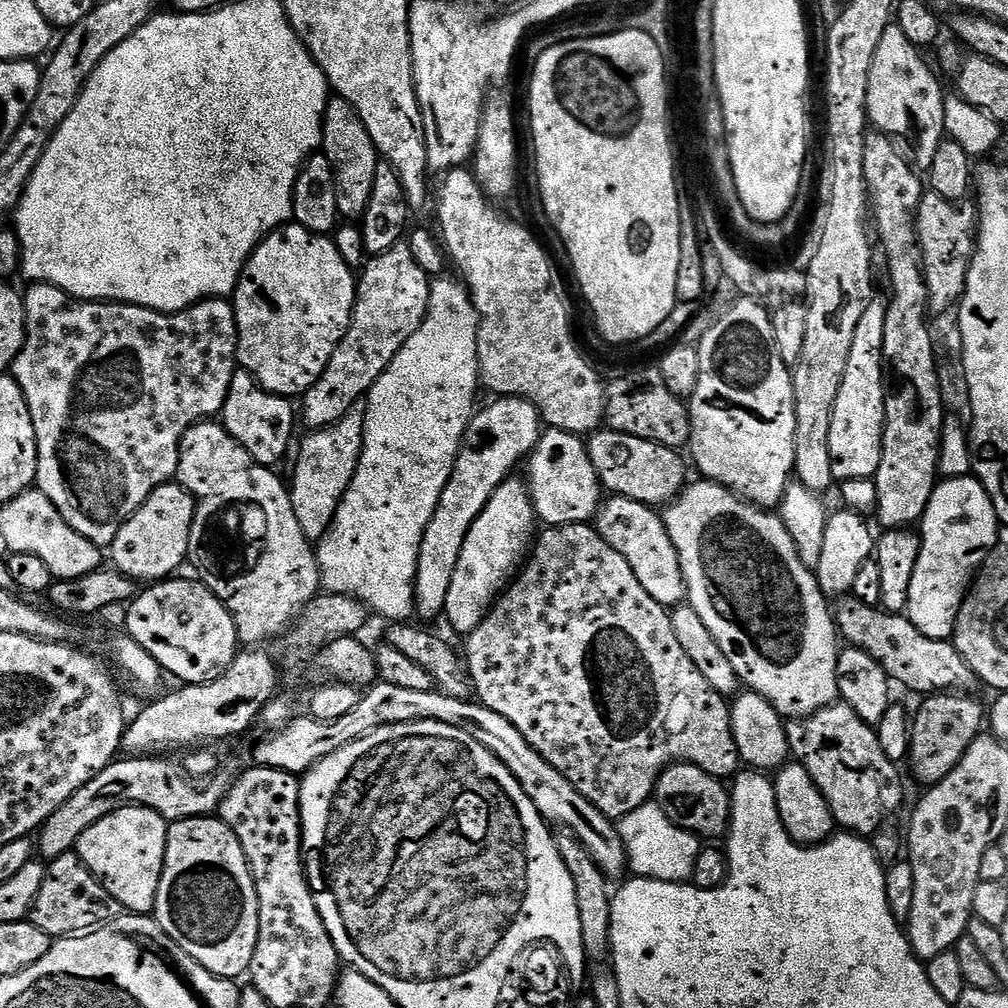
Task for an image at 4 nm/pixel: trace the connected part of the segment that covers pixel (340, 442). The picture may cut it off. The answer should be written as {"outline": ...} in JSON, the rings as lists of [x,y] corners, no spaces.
{"outline":[[[364,400],[354,402],[354,406],[350,406],[342,418],[338,418],[338,422],[309,431],[309,436],[299,441],[300,453],[291,467],[290,491],[298,526],[302,526],[302,534],[306,534],[310,541],[318,542],[327,534],[329,526],[334,522],[334,514],[358,470],[364,445],[367,409]]]}

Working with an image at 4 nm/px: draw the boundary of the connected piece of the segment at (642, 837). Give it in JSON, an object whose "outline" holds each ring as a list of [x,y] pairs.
{"outline":[[[654,802],[643,804],[638,810],[623,816],[618,822],[618,831],[624,843],[624,850],[628,853],[628,868],[631,871],[636,871],[633,873],[637,877],[650,880],[671,880],[673,882],[684,882],[691,877],[694,862],[702,847],[701,841],[691,832],[680,828],[674,822],[670,822],[670,818],[666,818],[664,811]]]}

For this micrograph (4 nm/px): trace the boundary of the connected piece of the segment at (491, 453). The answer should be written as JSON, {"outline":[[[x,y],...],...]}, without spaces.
{"outline":[[[505,396],[493,401],[484,409],[481,407],[468,423],[454,470],[442,490],[442,498],[438,498],[434,518],[430,518],[430,526],[426,526],[426,534],[422,534],[416,567],[417,617],[432,620],[443,613],[446,594],[450,594],[450,582],[454,582],[454,570],[462,554],[462,542],[466,542],[470,526],[474,526],[478,514],[482,514],[494,490],[498,490],[498,486],[515,473],[512,471],[531,456],[542,435],[540,412],[524,397]]]}

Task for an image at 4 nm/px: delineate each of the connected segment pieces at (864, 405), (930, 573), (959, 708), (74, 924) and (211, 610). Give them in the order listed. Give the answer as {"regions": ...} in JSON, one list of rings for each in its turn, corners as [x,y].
{"regions":[[[[879,298],[866,306],[866,314],[854,330],[854,346],[850,346],[850,362],[846,362],[846,378],[842,378],[842,390],[838,390],[838,402],[834,402],[834,414],[830,422],[830,458],[833,481],[873,479],[882,462],[884,441],[884,359],[882,358],[882,334],[886,326],[886,304]]],[[[975,475],[941,479],[937,483],[936,489],[930,494],[924,517],[918,521],[920,553],[918,566],[914,566],[914,579],[910,581],[910,602],[906,613],[908,621],[918,626],[918,630],[922,630],[926,638],[951,641],[955,637],[960,604],[968,595],[968,589],[980,565],[988,557],[988,551],[996,544],[996,536],[1001,527],[990,494],[981,486]]],[[[941,692],[929,695],[920,704],[916,716],[910,720],[910,735],[908,737],[907,763],[912,763],[912,772],[924,783],[924,786],[941,784],[962,762],[970,742],[974,742],[981,735],[986,724],[986,708],[983,708],[973,697],[968,694]]],[[[75,851],[67,852],[47,865],[42,890],[34,902],[30,919],[53,938],[67,938],[83,934],[97,926],[115,920],[122,909],[106,886],[86,867]]],[[[169,578],[167,580],[162,580],[156,583],[153,583],[151,586],[145,587],[148,588],[139,593],[136,599],[131,601],[127,605],[128,609],[128,619],[126,621],[126,632],[127,635],[131,636],[134,642],[138,642],[138,646],[142,646],[142,650],[149,652],[152,657],[159,662],[161,668],[164,669],[165,673],[169,677],[177,676],[180,679],[179,683],[181,685],[186,684],[205,684],[210,682],[214,678],[219,676],[226,671],[226,669],[231,666],[234,662],[238,651],[238,641],[236,638],[236,627],[234,626],[234,618],[226,610],[226,606],[217,598],[213,592],[211,592],[205,584],[201,584],[199,579],[191,578],[192,580],[176,580],[180,578]]]]}

